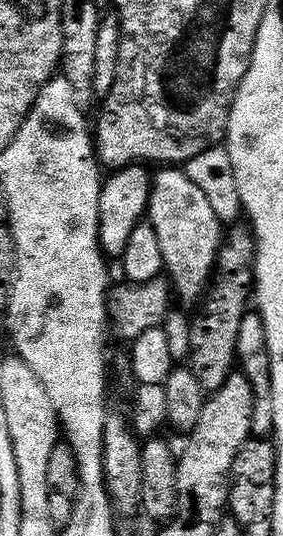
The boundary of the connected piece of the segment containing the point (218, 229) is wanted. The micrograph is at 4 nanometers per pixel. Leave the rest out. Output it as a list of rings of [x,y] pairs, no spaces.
[[[160,167],[152,173],[152,186],[148,196],[148,212],[146,219],[154,227],[154,235],[158,235],[158,247],[162,247],[164,269],[171,288],[184,301],[199,302],[205,296],[210,278],[216,267],[216,256],[222,240],[222,222],[214,215],[206,195],[190,179],[180,167]]]

